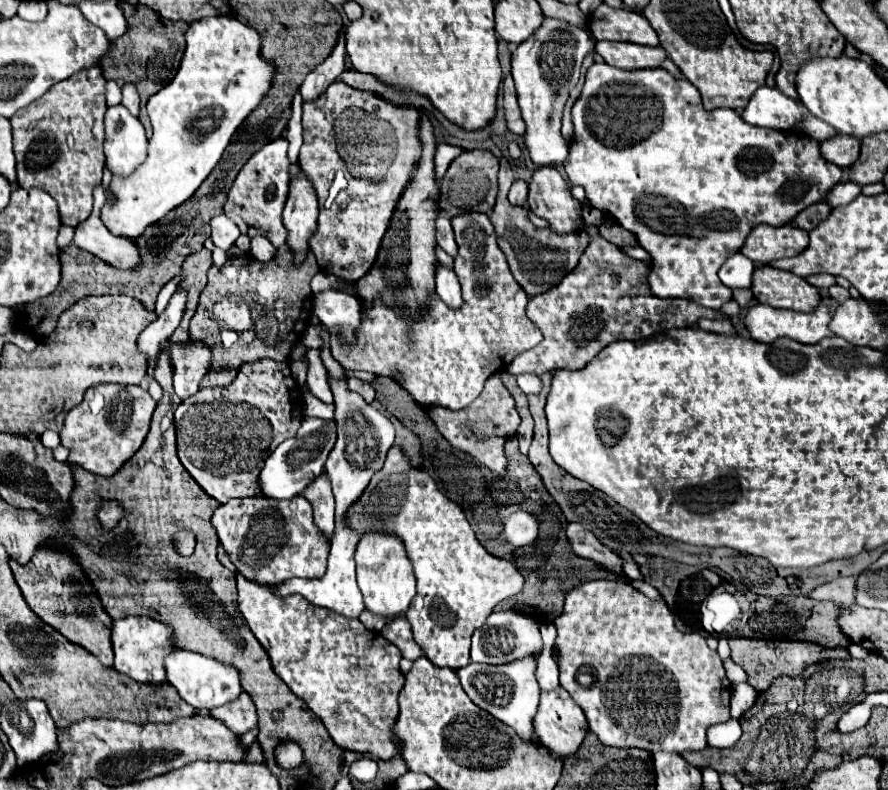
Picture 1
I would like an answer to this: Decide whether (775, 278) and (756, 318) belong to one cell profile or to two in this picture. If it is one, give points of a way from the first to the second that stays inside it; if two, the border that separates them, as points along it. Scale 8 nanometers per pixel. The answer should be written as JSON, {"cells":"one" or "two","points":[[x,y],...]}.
{"cells":"two","points":[[759,303],[770,305],[775,309],[788,309],[803,313],[810,313],[811,311],[815,310],[815,307],[819,306],[819,303],[824,298]]}

